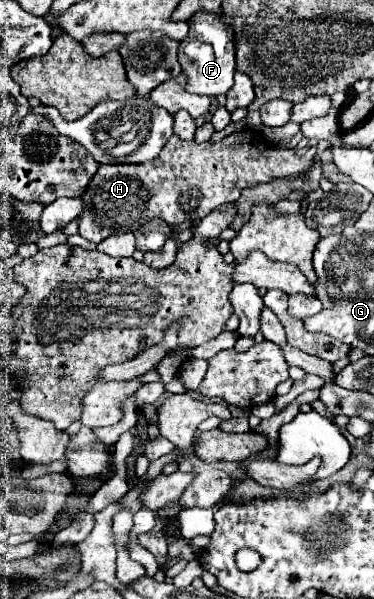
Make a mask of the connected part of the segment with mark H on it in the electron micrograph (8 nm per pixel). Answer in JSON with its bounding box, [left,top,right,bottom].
[79,134,315,242]

